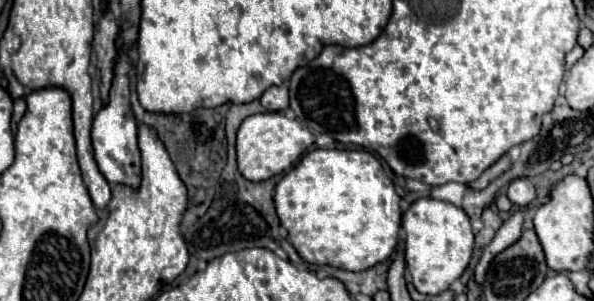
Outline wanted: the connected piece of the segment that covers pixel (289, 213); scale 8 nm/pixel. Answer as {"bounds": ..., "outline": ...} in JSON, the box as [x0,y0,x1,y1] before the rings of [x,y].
{"bounds":[274,150,402,270],"outline":[[[322,150],[308,152],[276,186],[274,194],[280,224],[288,230],[288,242],[310,264],[328,264],[342,270],[368,270],[392,256],[398,244],[402,222],[400,196],[392,180],[384,174],[378,158],[366,150]]]}

